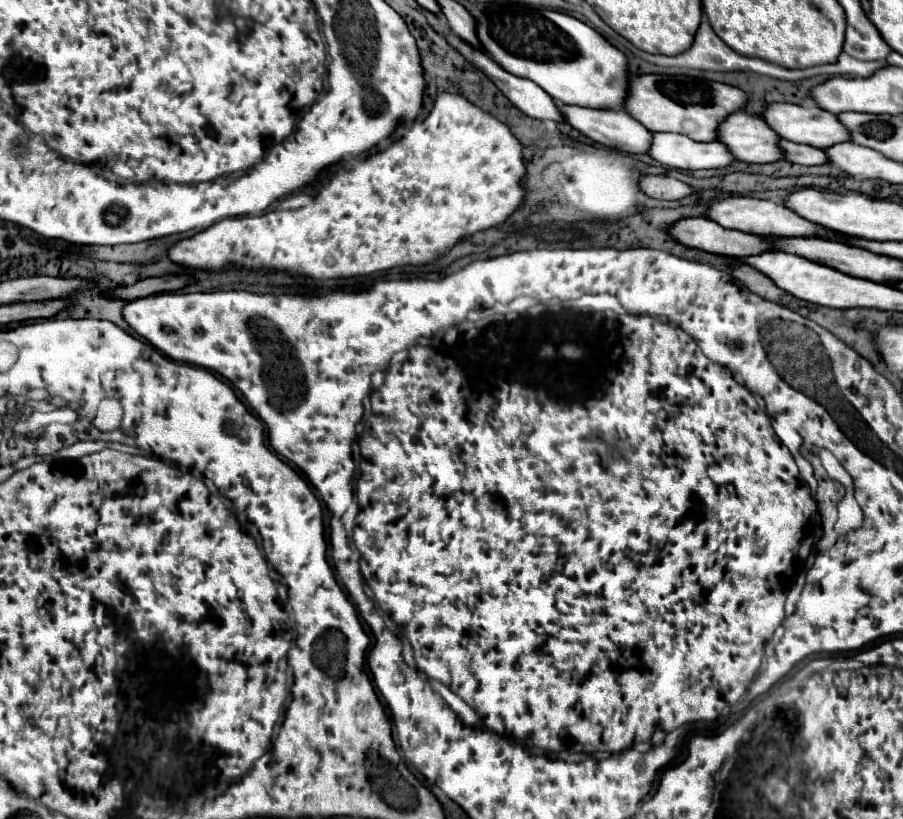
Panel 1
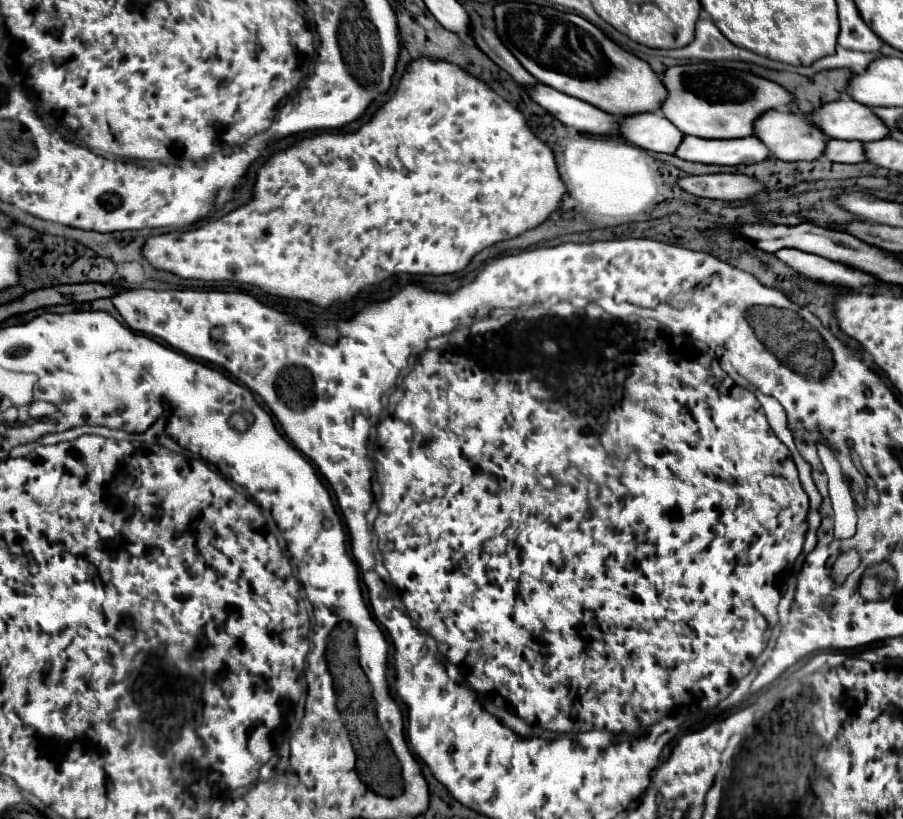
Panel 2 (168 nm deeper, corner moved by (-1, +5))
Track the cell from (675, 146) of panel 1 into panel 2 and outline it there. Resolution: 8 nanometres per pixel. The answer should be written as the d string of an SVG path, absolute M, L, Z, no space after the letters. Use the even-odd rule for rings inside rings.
M683 135L675 157L709 165L749 165L767 159L767 149L755 137L747 139L695 139Z

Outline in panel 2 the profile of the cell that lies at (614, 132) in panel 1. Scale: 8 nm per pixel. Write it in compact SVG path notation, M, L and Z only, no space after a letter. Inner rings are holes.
M647 111L647 113L635 113L635 115L621 117L619 137L647 151L673 153L683 133L675 129L671 121L663 119L663 115L659 115L657 111Z

